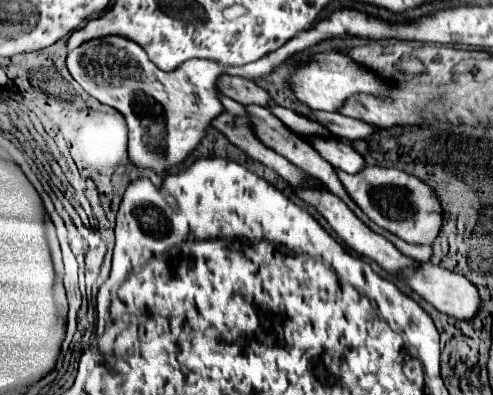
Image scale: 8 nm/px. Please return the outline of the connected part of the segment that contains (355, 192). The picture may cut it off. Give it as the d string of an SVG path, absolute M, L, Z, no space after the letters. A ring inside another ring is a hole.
M365 166L359 174L339 172L339 180L343 182L347 194L355 204L381 228L399 236L411 244L431 244L441 226L441 206L435 192L417 180L395 168L381 166Z

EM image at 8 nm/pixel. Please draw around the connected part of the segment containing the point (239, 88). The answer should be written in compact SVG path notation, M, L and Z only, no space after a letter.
M223 74L219 80L217 80L217 90L223 94L223 96L229 96L233 98L235 102L241 102L241 104L259 104L259 106L267 106L271 102L269 94L259 88L253 80L249 78L241 78L241 76L229 76L229 74Z

